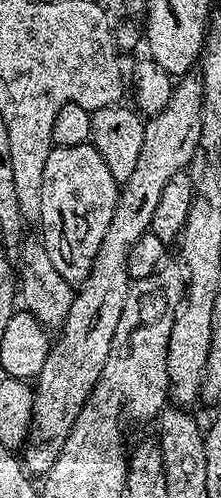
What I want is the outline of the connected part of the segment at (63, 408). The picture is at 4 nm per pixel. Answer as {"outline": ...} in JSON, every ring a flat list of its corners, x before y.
{"outline":[[188,74,171,89,171,97,156,116,150,117,143,126,143,141,137,154,137,166,133,166,133,174,122,181,117,210,113,210,113,222,109,222,109,230,105,230,105,238,101,238,101,250,97,250,97,258,93,258,93,266,89,274,78,285,73,306,69,306,67,321,63,324,57,339,52,343,51,352,45,358,45,366,41,366,37,383,31,398,31,428,21,448,21,463,32,477,42,477,57,462,61,454,61,446,65,446,65,438,69,438,69,430,77,422,81,410,91,399,91,391,101,378,101,370,105,370,105,362,109,358,109,346,113,346,113,334,117,331,117,321,121,319,121,310,125,306,129,277,127,275,127,258,137,242,137,238,145,235,153,222,153,213,157,210,157,201,161,198,161,190,169,183,173,174,184,171,187,163,200,151,201,118,203,117,203,81,198,75]]}

